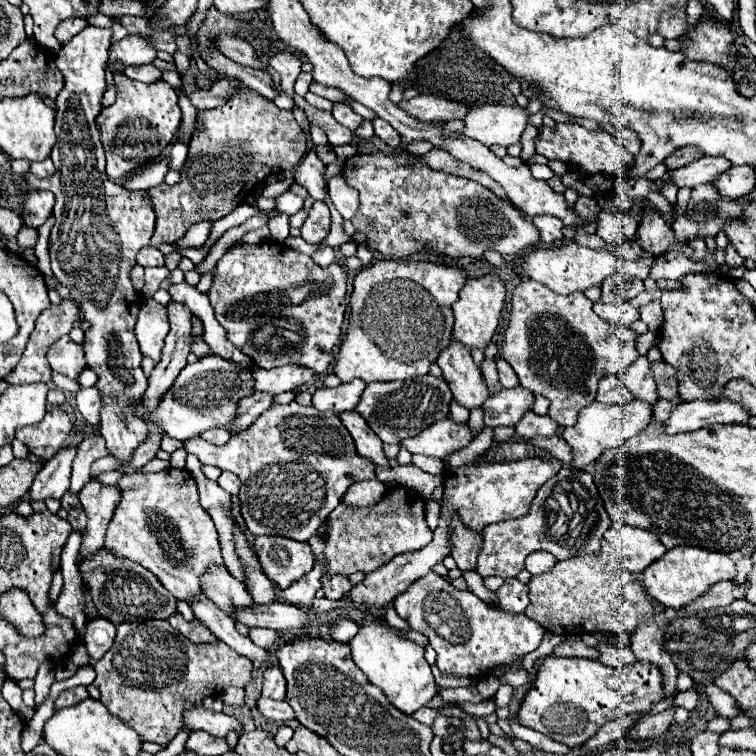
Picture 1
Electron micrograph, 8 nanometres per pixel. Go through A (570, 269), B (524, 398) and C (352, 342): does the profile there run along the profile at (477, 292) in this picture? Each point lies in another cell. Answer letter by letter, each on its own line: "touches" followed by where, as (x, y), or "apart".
A: apart
B: apart
C: touches (452, 310)

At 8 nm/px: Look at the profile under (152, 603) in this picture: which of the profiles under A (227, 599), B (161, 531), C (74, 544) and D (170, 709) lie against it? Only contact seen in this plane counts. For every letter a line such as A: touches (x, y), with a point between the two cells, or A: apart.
A: apart
B: touches (146, 569)
C: touches (79, 571)
D: touches (142, 620)

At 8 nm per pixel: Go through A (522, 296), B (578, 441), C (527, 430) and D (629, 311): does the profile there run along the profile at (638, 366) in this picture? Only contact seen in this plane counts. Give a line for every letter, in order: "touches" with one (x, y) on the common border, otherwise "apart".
A: touches (630, 365)
B: touches (643, 400)
C: apart
D: apart

